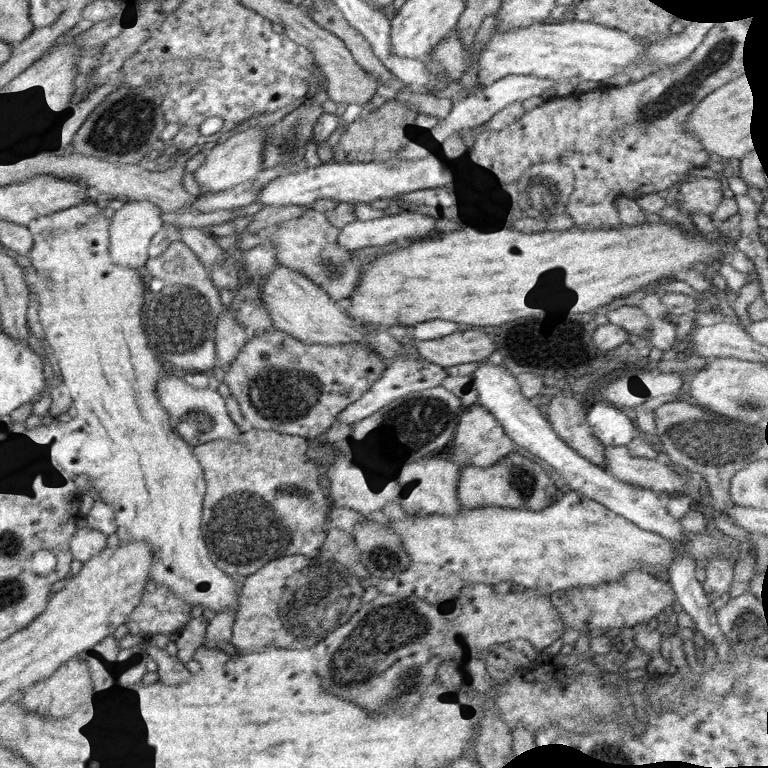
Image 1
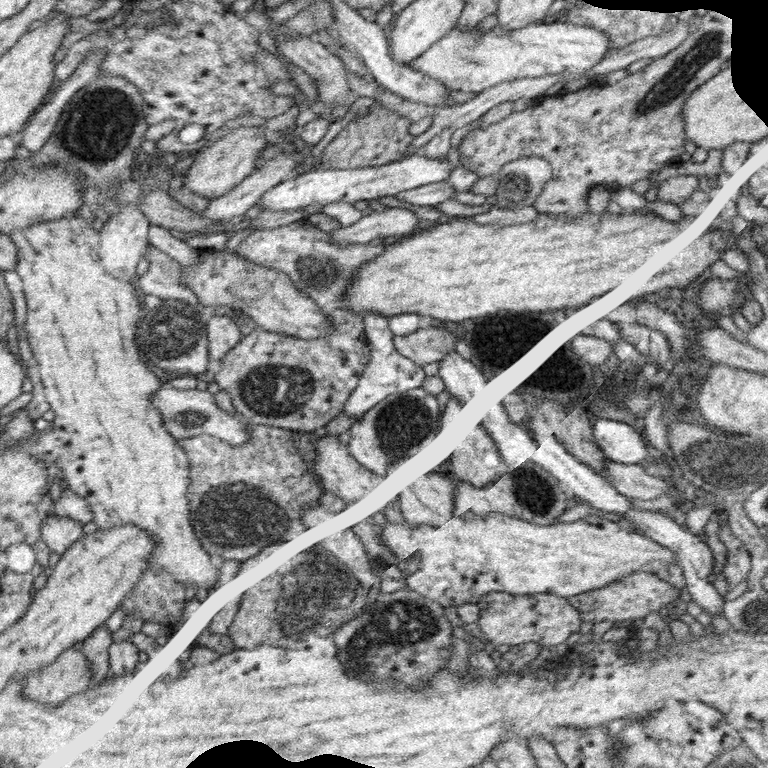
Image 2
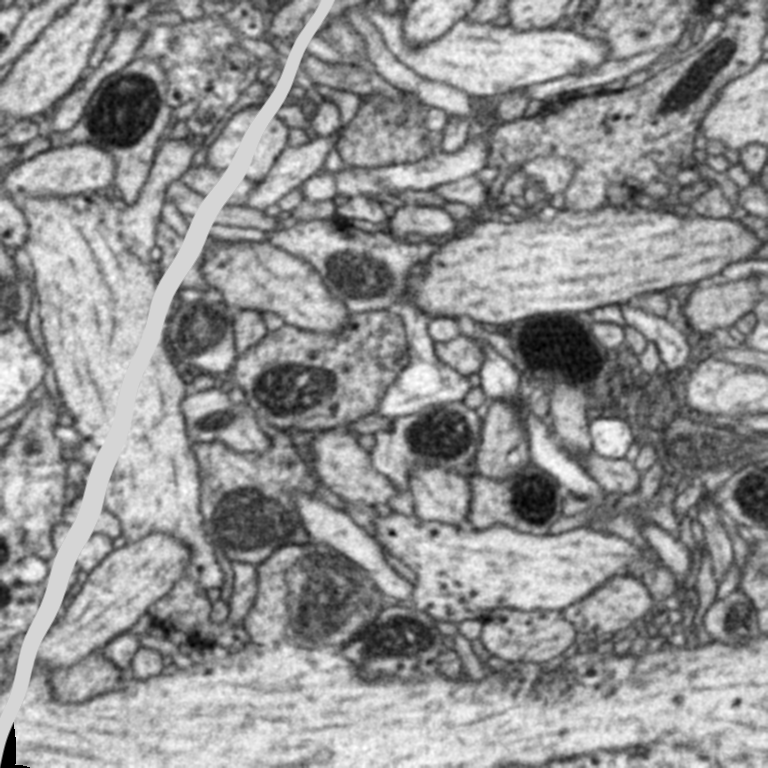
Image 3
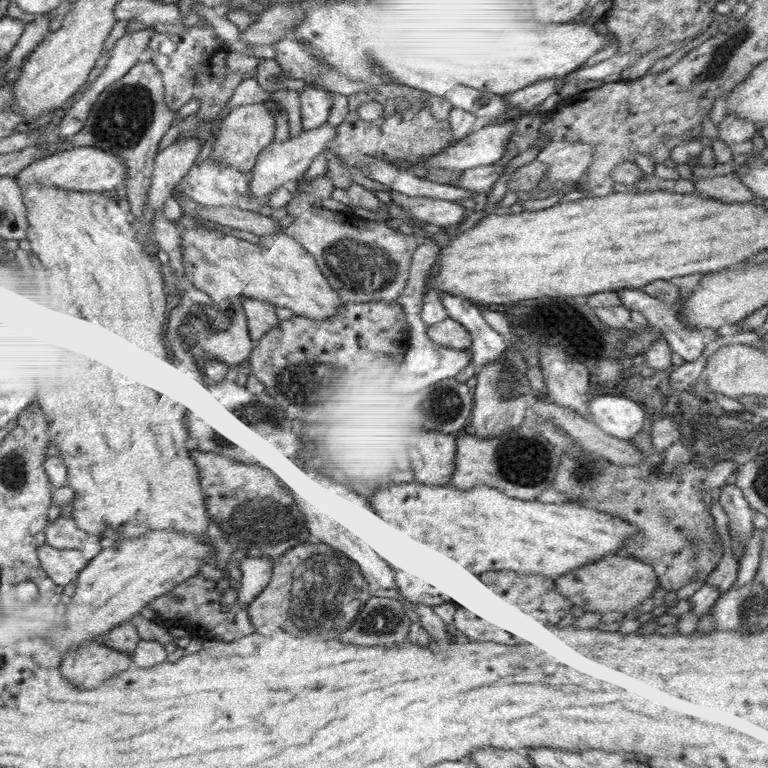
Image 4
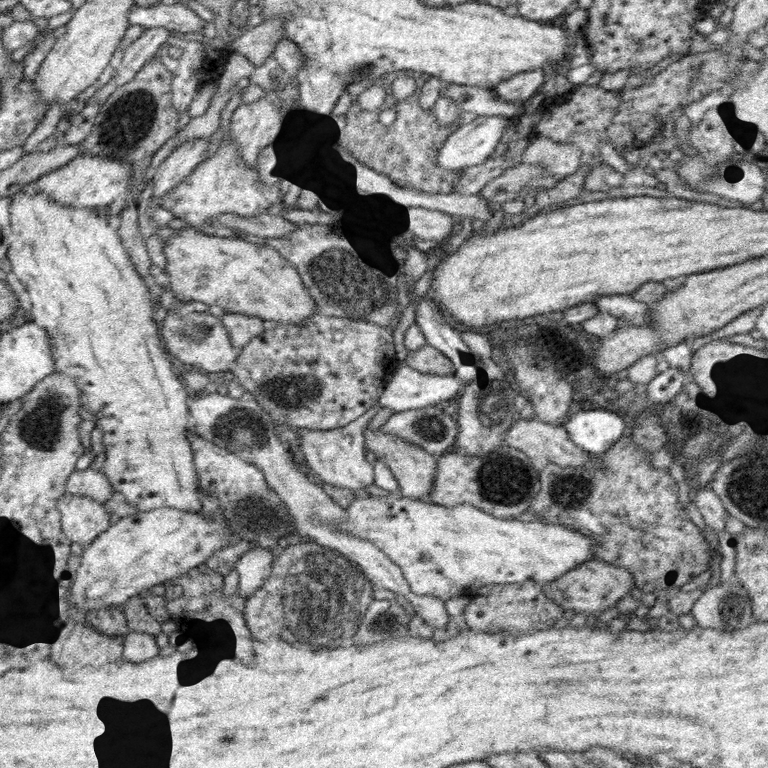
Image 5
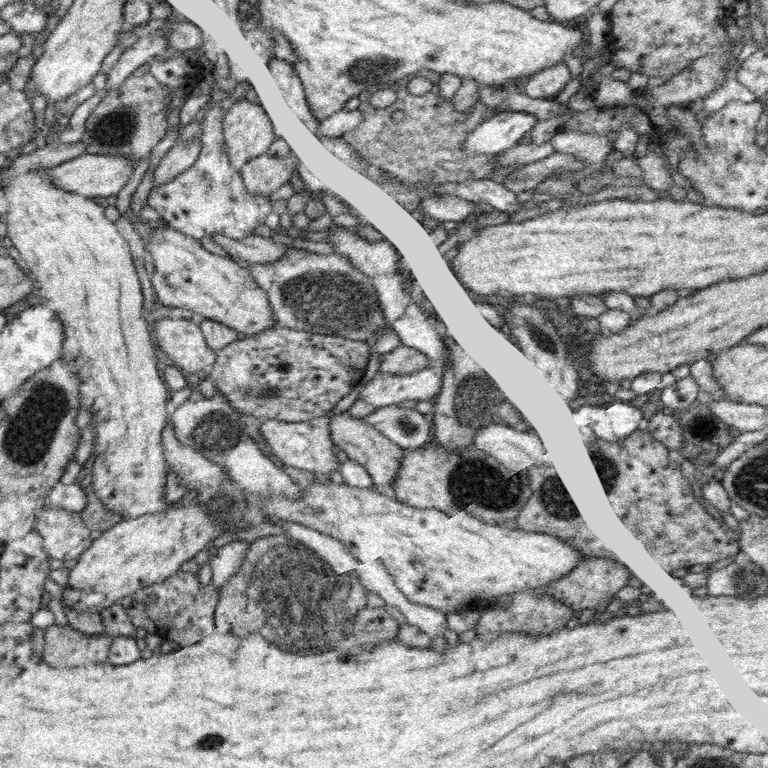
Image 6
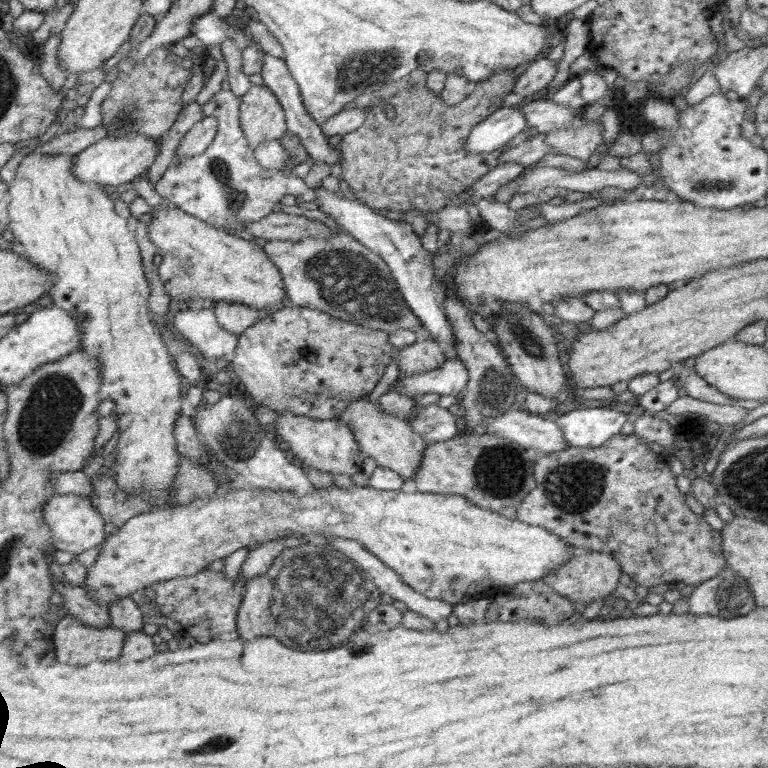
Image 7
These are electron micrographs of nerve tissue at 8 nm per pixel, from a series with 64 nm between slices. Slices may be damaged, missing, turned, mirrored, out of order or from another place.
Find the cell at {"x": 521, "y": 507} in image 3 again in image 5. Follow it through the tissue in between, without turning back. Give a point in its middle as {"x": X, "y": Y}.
{"x": 503, "y": 483}

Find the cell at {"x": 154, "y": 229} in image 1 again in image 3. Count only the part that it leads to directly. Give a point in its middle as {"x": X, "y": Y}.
{"x": 138, "y": 226}

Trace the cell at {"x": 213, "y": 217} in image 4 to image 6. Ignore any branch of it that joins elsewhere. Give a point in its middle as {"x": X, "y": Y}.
{"x": 253, "y": 250}

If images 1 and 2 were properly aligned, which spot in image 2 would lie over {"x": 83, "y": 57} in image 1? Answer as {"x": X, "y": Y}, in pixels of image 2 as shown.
{"x": 52, "y": 50}

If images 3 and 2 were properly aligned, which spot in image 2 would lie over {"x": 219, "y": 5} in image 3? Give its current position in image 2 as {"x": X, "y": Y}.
{"x": 209, "y": 19}

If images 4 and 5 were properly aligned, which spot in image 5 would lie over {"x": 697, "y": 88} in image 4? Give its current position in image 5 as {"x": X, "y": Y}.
{"x": 672, "y": 103}

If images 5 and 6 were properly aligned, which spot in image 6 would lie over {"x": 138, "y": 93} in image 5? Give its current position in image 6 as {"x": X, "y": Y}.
{"x": 124, "y": 105}

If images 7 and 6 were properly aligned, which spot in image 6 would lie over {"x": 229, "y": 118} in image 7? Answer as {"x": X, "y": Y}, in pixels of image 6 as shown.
{"x": 215, "y": 129}

